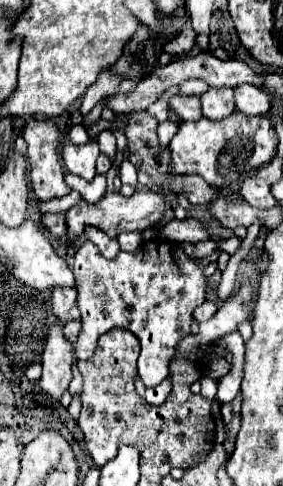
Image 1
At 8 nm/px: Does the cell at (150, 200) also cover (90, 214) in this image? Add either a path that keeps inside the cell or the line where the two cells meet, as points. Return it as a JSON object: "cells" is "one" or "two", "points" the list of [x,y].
{"cells":"one","points":[[99,218]]}

